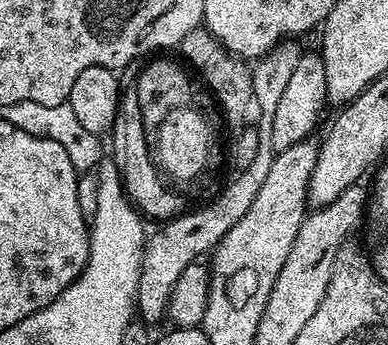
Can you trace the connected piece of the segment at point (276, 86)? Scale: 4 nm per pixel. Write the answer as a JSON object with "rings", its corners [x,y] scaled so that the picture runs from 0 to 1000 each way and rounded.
{"rings":[[[737,119],[716,125],[649,186],[652,212],[652,293],[660,319],[673,319],[673,336],[657,348],[662,394],[668,397],[668,432],[660,435],[657,464],[647,478],[611,501],[611,513],[590,528],[580,548],[528,600],[518,600],[492,617],[469,614],[454,632],[423,643],[405,675],[387,678],[376,701],[374,730],[363,751],[363,788],[358,791],[358,826],[353,829],[351,910],[361,933],[376,942],[397,942],[412,925],[423,928],[436,884],[436,852],[472,794],[482,768],[505,759],[523,733],[546,730],[559,704],[606,652],[629,617],[644,606],[657,583],[668,548],[678,542],[680,516],[711,461],[711,446],[698,409],[698,351],[709,351],[709,316],[740,258],[740,232],[750,226],[750,209],[760,188],[771,188],[771,165],[781,154],[773,122]]]}

